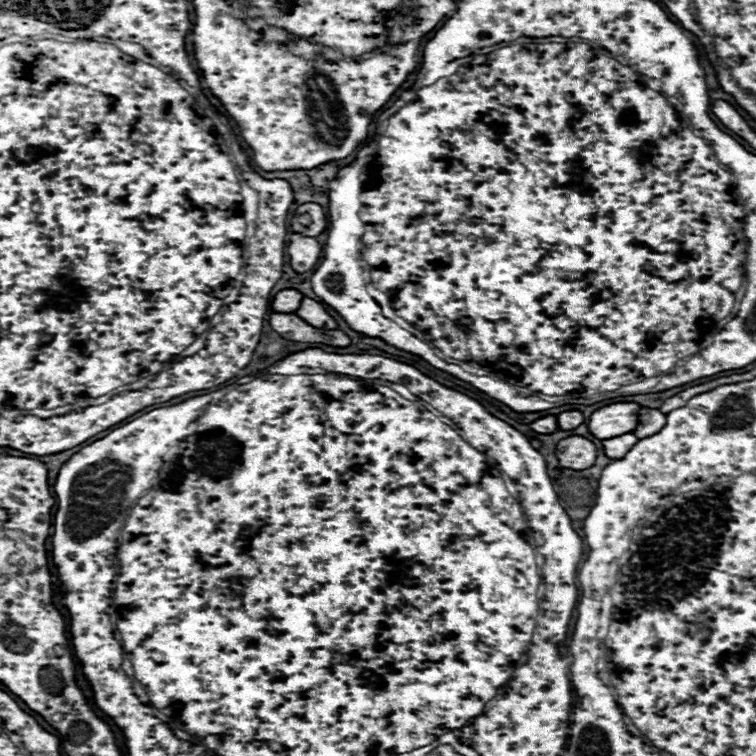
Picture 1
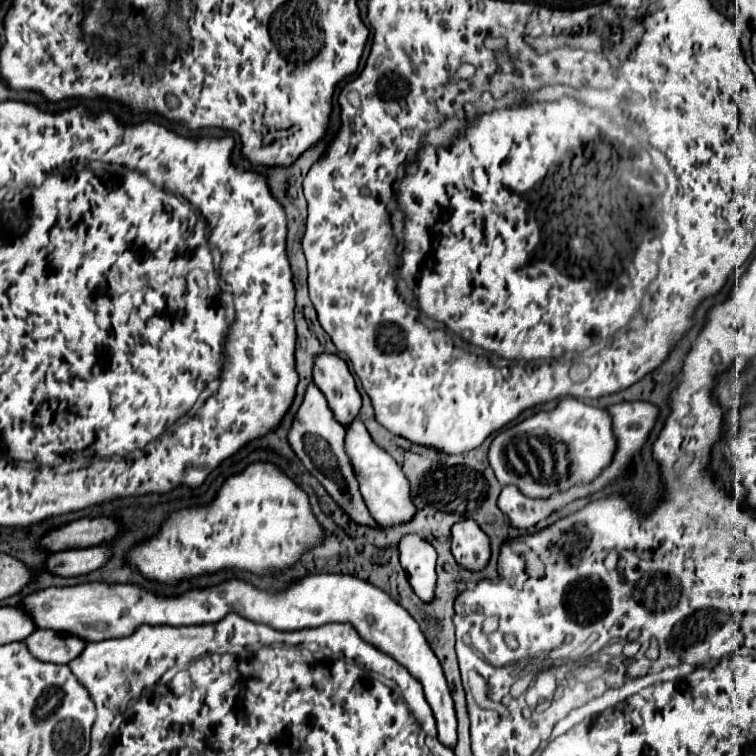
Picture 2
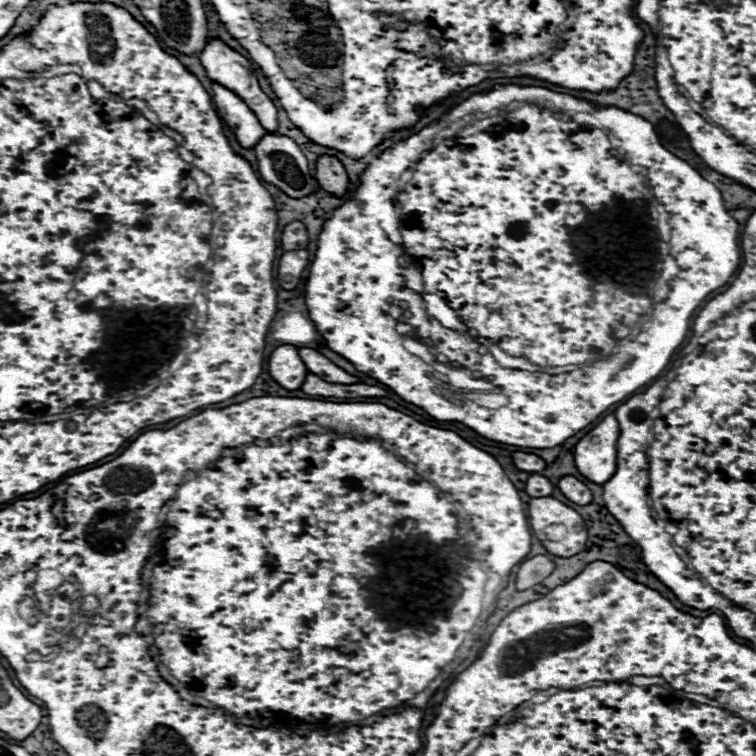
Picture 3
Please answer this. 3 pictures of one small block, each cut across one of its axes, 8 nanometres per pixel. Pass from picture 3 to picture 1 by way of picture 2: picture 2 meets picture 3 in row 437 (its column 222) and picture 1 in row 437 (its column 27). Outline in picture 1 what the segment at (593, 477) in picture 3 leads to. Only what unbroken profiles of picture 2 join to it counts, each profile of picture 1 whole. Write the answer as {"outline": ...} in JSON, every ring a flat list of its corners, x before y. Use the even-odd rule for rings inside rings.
{"outline":[[636,402,608,404,590,416,588,428,600,440,620,436,624,432,632,432,638,424,638,410,640,404]]}

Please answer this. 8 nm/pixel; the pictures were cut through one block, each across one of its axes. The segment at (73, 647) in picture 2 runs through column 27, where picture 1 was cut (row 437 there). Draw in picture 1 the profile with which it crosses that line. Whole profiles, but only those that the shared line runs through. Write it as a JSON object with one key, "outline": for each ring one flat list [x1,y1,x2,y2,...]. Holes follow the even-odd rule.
{"outline":[[640,408,638,414,638,426,636,426,636,436,644,438,644,436,652,436,656,434,660,428,664,428,666,424,666,414,662,414,658,408]]}

